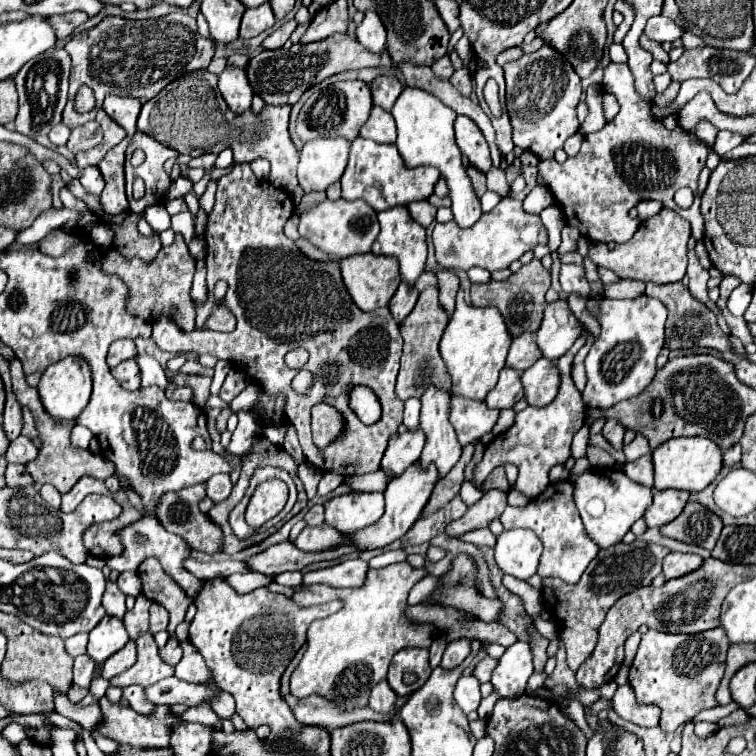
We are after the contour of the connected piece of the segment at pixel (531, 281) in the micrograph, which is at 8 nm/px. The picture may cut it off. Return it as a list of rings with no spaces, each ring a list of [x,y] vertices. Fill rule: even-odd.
[[[532,260],[530,264],[522,266],[520,272],[512,274],[508,280],[504,282],[488,282],[488,284],[472,284],[470,290],[470,298],[472,298],[472,306],[476,308],[486,308],[486,306],[494,306],[500,310],[510,336],[518,336],[522,332],[536,332],[540,328],[544,310],[546,310],[546,300],[544,294],[550,288],[550,272],[540,264],[540,260]]]

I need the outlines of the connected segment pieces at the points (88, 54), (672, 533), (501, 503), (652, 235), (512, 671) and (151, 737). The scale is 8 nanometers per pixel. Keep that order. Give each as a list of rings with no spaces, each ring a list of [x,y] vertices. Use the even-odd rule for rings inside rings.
[[[174,12],[156,20],[126,20],[120,16],[106,16],[98,26],[82,32],[80,38],[70,38],[66,50],[72,56],[72,72],[62,122],[66,128],[74,130],[96,118],[96,112],[102,108],[102,100],[108,94],[150,100],[166,84],[174,82],[186,72],[208,68],[214,56],[214,42],[198,34],[196,20],[192,16]],[[82,84],[88,84],[96,92],[96,106],[86,114],[76,114],[74,94]]]
[[[688,502],[676,520],[660,528],[660,534],[712,550],[716,546],[720,530],[722,530],[722,522],[714,512],[710,512],[698,502]]]
[[[486,490],[482,500],[478,500],[474,506],[466,510],[466,514],[460,520],[454,520],[446,526],[446,536],[462,536],[470,530],[488,526],[494,518],[500,518],[500,514],[506,508],[506,492],[500,490]]]
[[[662,208],[656,216],[644,220],[628,242],[616,244],[612,250],[606,244],[590,244],[588,258],[596,266],[614,270],[620,278],[668,284],[668,282],[678,282],[684,278],[688,238],[690,238],[690,222],[682,220],[674,210]]]
[[[516,642],[506,648],[504,656],[492,676],[494,694],[484,698],[477,713],[479,719],[486,719],[492,713],[492,706],[498,698],[518,698],[526,692],[526,682],[532,676],[532,652],[530,644]]]
[[[100,698],[98,704],[102,708],[102,720],[100,720],[96,732],[118,744],[130,744],[130,746],[142,744],[148,748],[166,748],[166,746],[170,746],[172,730],[178,724],[184,724],[184,720],[180,716],[176,716],[170,710],[170,706],[156,706],[150,716],[138,716],[138,712],[134,712],[132,708],[122,708],[120,704],[110,704],[106,698]]]

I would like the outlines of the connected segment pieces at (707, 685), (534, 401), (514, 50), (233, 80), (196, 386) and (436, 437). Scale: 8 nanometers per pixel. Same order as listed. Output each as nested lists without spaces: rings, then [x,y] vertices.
[[[722,628],[700,634],[666,634],[658,630],[642,634],[638,654],[630,666],[630,686],[640,704],[656,704],[662,708],[660,728],[664,732],[674,732],[680,724],[690,722],[700,710],[716,706],[714,694],[724,676],[728,646]]]
[[[540,358],[534,366],[522,372],[522,386],[528,406],[536,408],[548,406],[556,398],[560,386],[560,376],[556,366],[550,360]]]
[[[512,47],[509,49],[504,50],[501,52],[496,59],[496,62],[501,67],[504,66],[504,64],[519,59],[523,55],[522,49],[520,47]]]
[[[226,68],[218,76],[218,88],[228,104],[228,108],[236,114],[242,116],[246,110],[252,106],[252,88],[246,80],[246,74],[242,68]]]
[[[186,376],[186,386],[192,388],[192,402],[198,406],[198,408],[204,408],[208,396],[210,396],[210,384],[212,384],[212,378],[208,376]]]
[[[430,384],[424,390],[420,402],[420,428],[426,434],[426,444],[420,460],[422,466],[428,466],[430,462],[436,464],[440,478],[444,478],[462,454],[462,446],[458,444],[456,432],[448,420],[450,392]]]

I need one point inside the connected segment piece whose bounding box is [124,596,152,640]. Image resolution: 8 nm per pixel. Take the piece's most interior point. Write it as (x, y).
(136, 620)

